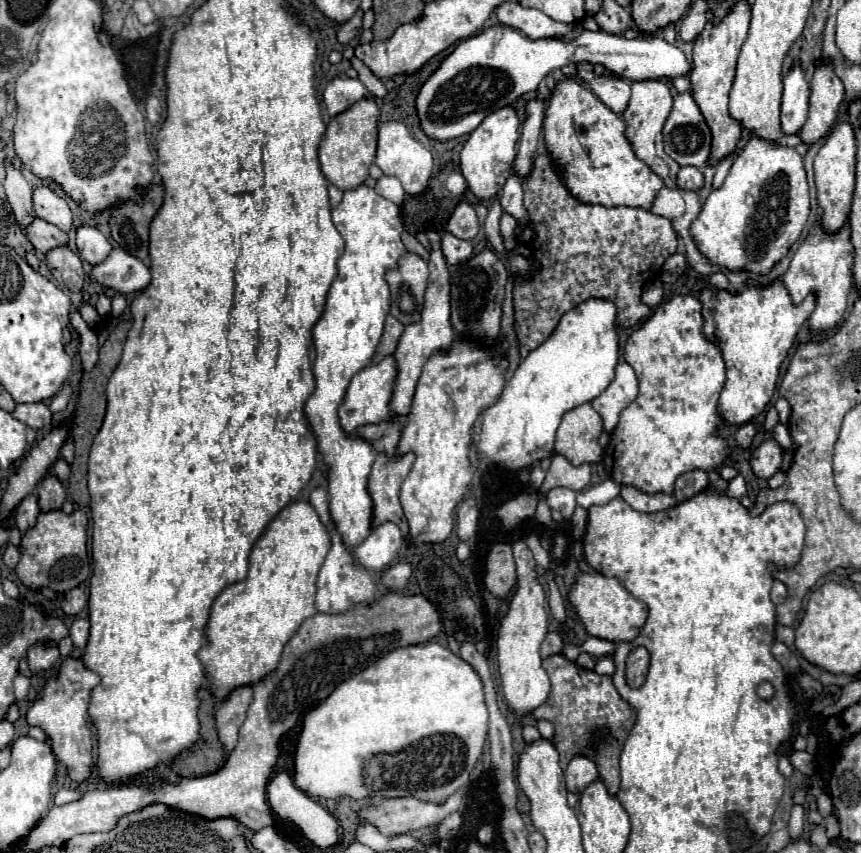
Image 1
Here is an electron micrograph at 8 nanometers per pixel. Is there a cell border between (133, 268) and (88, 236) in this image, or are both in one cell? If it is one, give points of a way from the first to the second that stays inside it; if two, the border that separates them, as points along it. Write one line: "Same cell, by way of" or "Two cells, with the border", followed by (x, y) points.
Two cells, with the border (92, 265), (104, 261), (113, 249)

